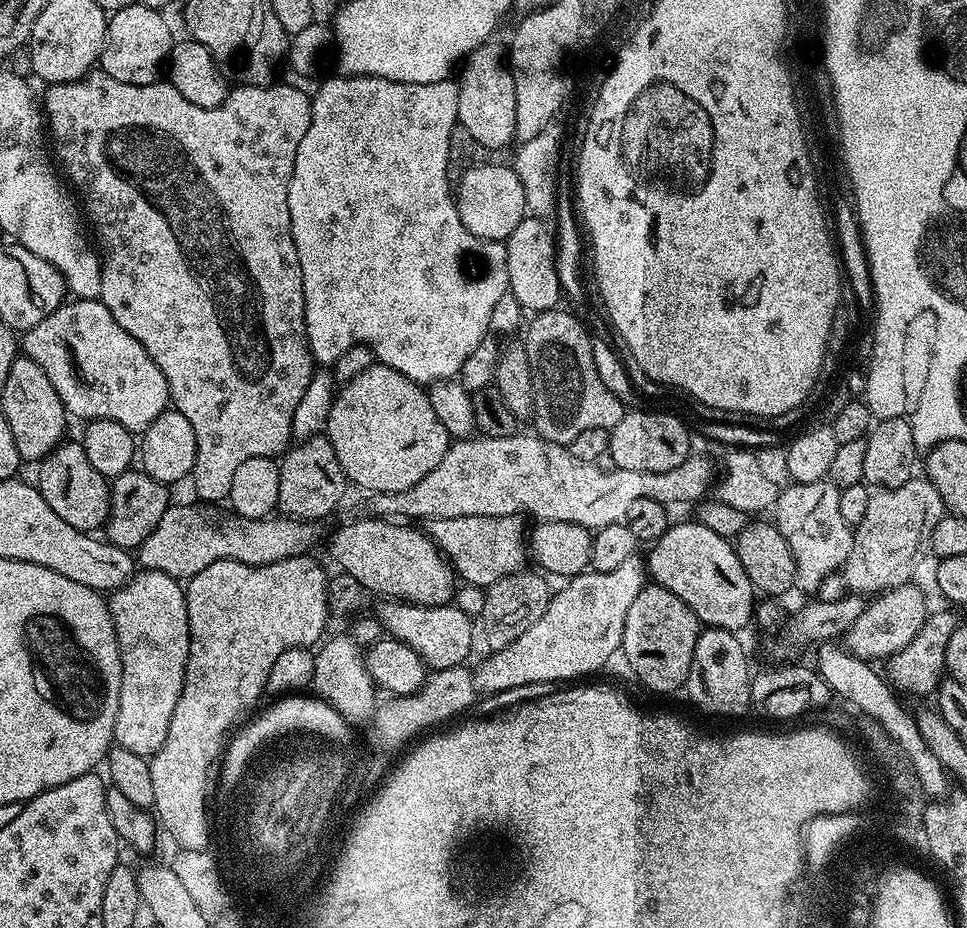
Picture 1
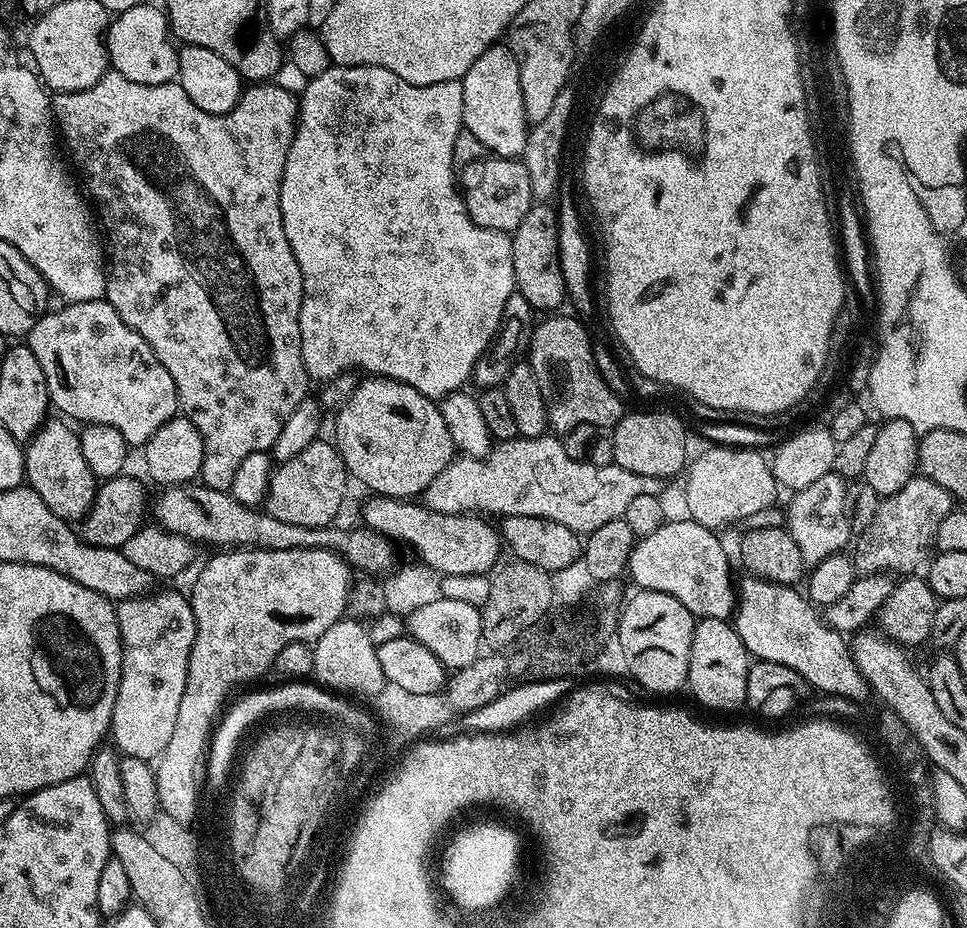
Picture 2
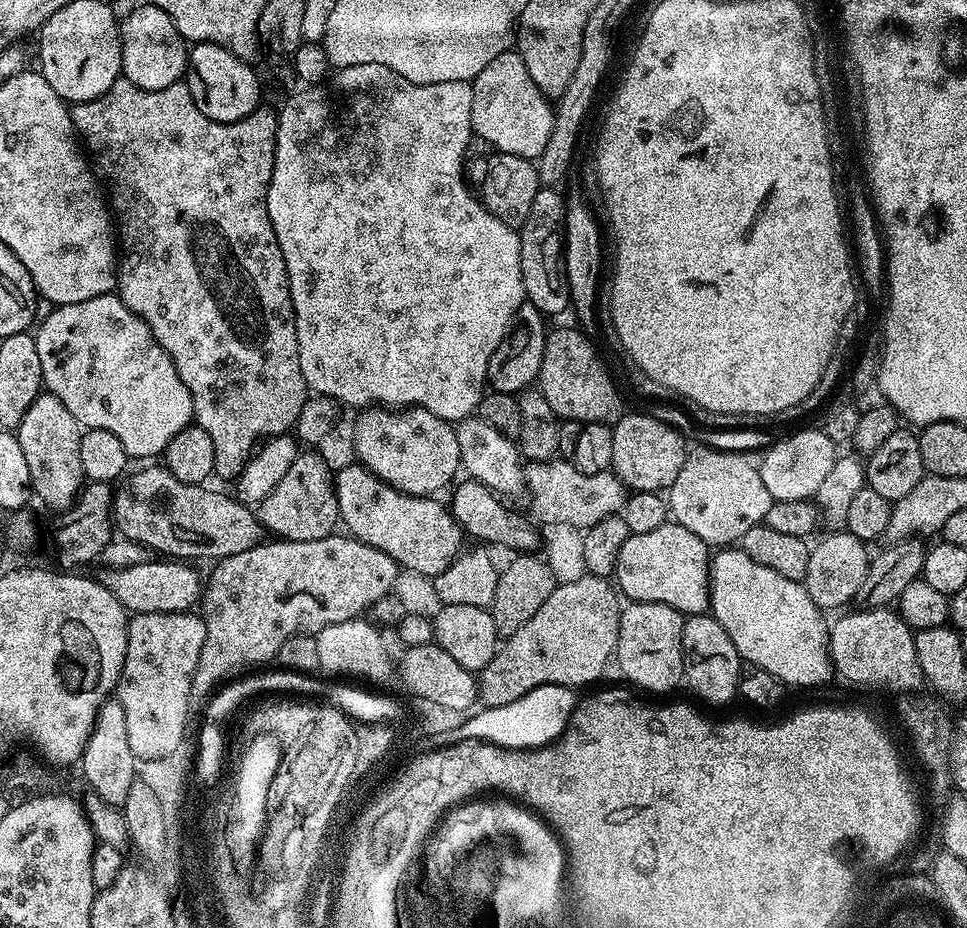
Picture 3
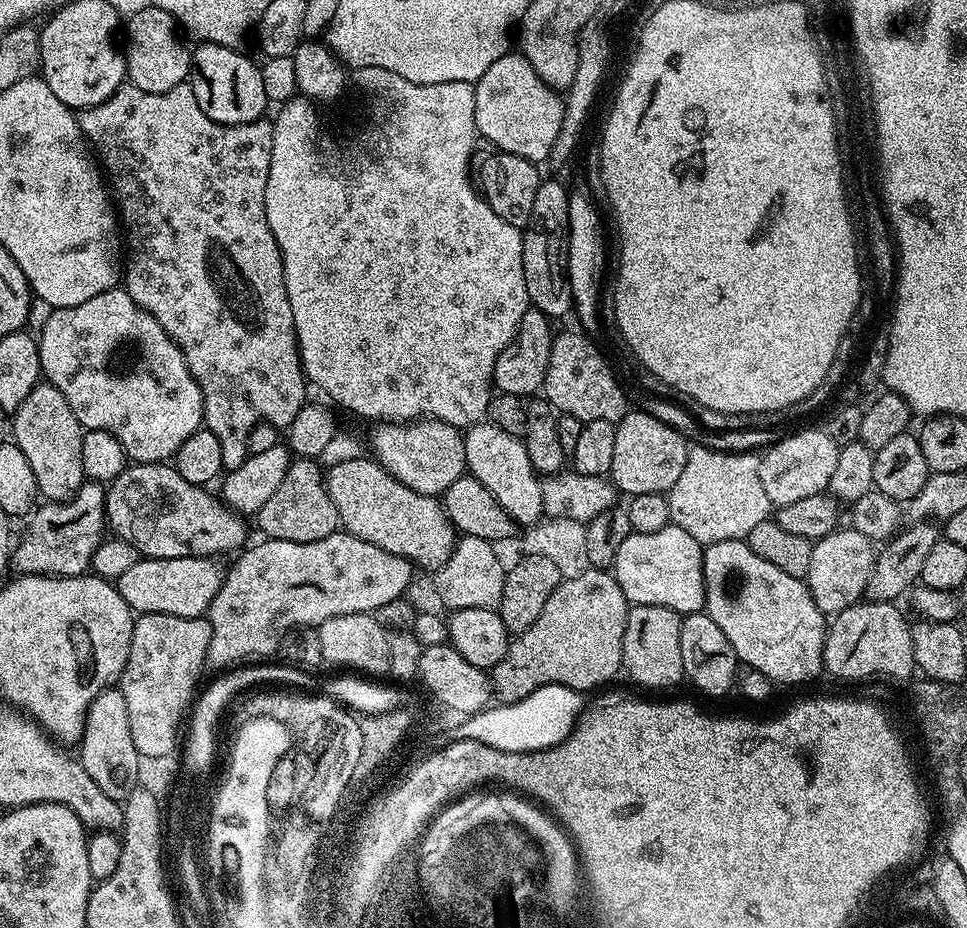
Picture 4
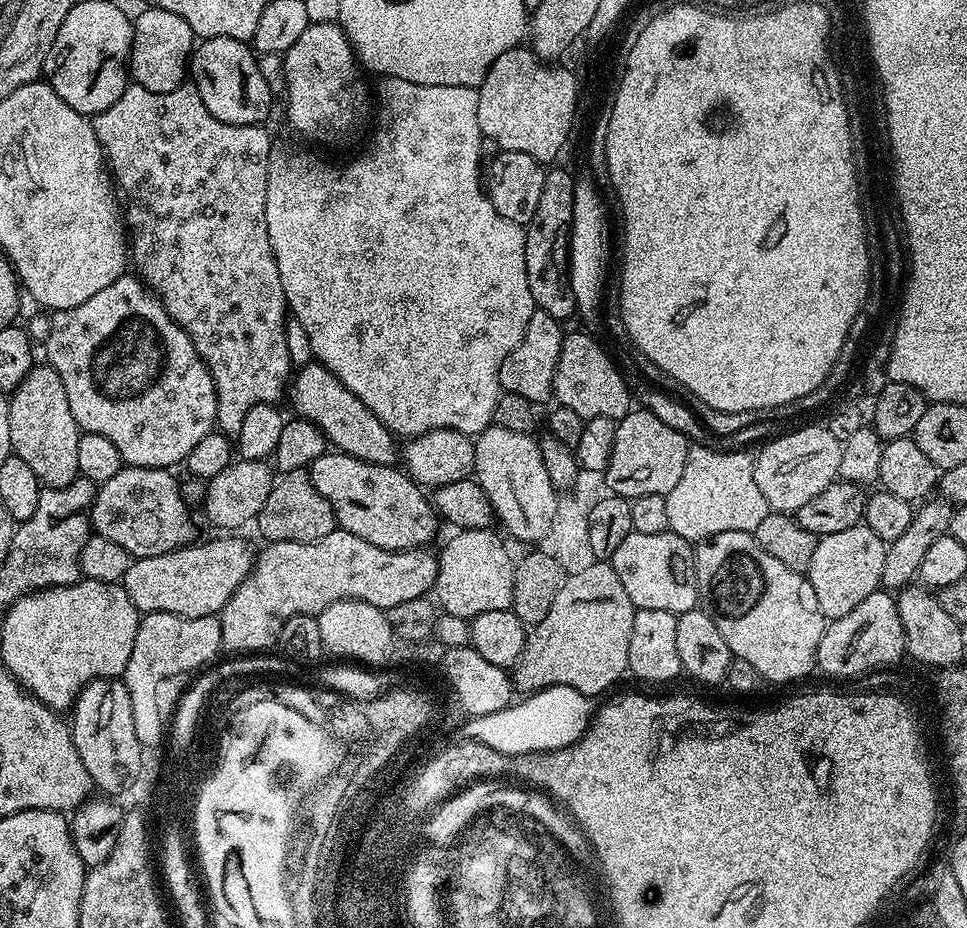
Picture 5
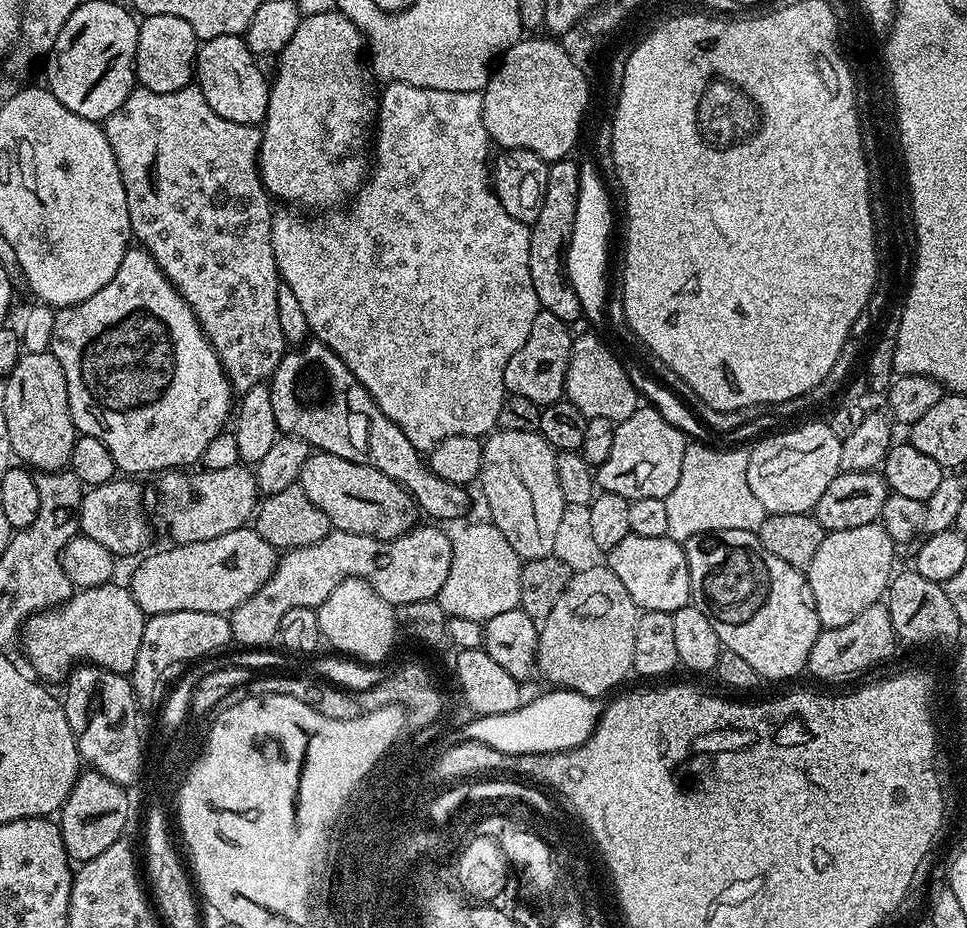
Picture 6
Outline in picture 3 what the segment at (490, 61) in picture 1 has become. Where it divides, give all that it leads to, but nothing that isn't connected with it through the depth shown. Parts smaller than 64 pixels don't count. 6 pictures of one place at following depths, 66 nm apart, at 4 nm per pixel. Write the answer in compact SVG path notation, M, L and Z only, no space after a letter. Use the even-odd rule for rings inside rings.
M509 50L498 54L470 81L472 131L489 142L496 152L505 152L535 161L543 152L551 132L553 105L534 86L520 53Z

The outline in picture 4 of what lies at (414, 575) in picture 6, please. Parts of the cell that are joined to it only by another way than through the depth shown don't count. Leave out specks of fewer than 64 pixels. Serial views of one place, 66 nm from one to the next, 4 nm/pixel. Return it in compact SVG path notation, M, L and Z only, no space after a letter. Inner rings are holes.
M337 530L334 534L330 534L326 538L322 538L318 542L286 542L285 540L261 539L261 544L253 543L251 546L245 547L243 551L235 557L236 560L224 574L224 581L218 590L218 594L214 594L214 598L210 602L206 613L206 619L210 630L210 646L208 647L207 663L216 667L216 670L233 669L237 666L247 665L249 662L260 662L279 649L280 643L284 641L285 636L292 631L293 628L316 628L321 624L325 624L332 616L341 616L342 614L358 614L359 612L375 613L377 608L381 608L386 602L394 602L401 599L405 595L404 592L408 588L408 583L412 580L412 572L414 573L414 565L406 558L390 554L386 550L378 550L378 546L370 546L370 542L362 542L362 538L350 535L349 532Z

